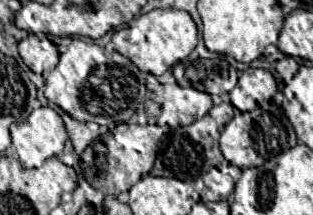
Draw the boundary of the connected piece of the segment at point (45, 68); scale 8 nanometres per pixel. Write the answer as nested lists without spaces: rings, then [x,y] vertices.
[[[29,34],[25,40],[19,42],[19,54],[23,62],[35,72],[49,72],[57,66],[59,62],[59,52],[53,42],[47,38],[37,38],[35,34]]]

